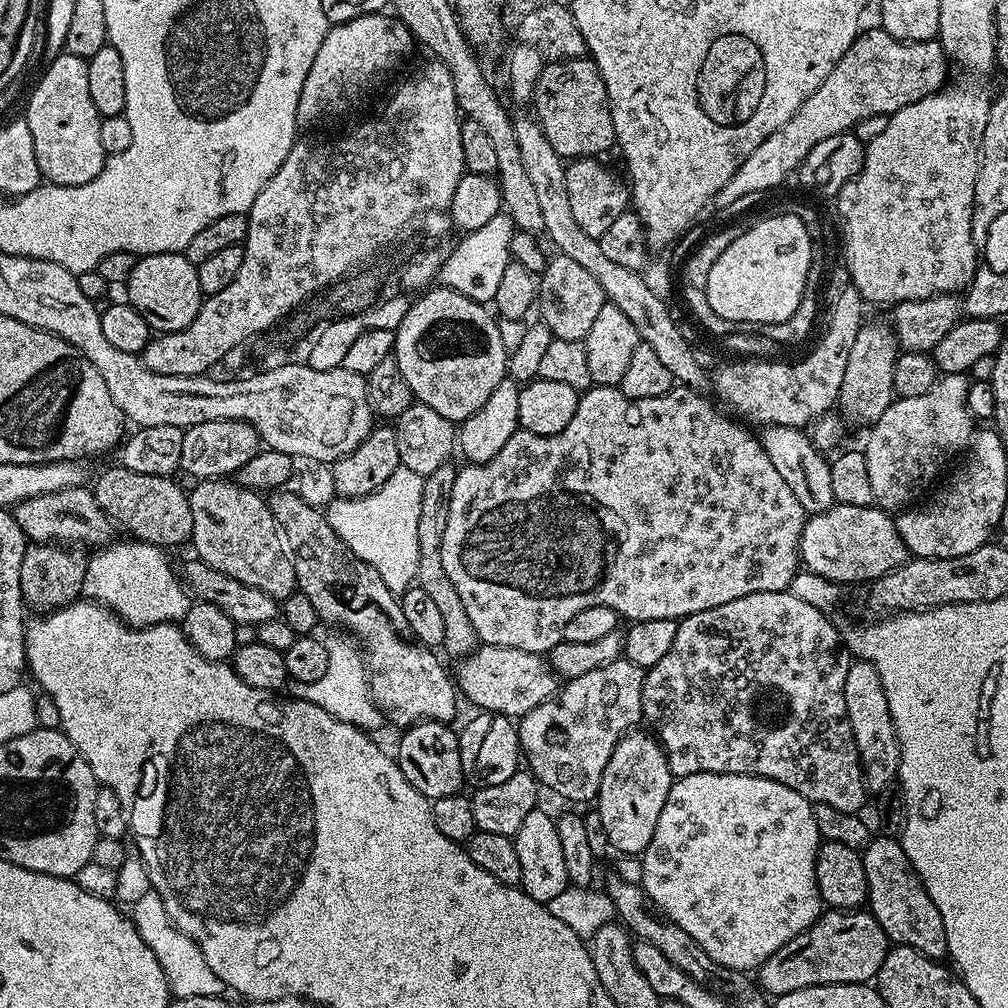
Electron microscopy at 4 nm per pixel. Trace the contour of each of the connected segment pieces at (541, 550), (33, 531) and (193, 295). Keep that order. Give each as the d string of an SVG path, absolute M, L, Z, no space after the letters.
M593 386L581 395L578 402L578 410L574 410L574 418L570 418L570 422L566 425L566 430L562 430L558 434L550 434L549 436L535 436L529 432L518 430L510 438L510 442L506 442L506 446L502 446L502 450L498 450L498 454L494 454L494 458L490 458L490 462L468 464L459 469L457 476L454 478L454 488L449 502L449 517L446 518L446 532L445 537L442 538L442 565L446 568L449 580L454 582L454 587L458 590L458 597L462 598L466 615L470 618L470 622L473 623L476 639L480 644L493 644L494 646L506 646L514 650L547 654L563 637L566 622L570 622L570 618L574 618L574 614L578 614L578 610L587 610L590 606L610 606L610 610L614 610L617 617L624 619L625 616L625 621L628 622L637 620L679 621L690 614L698 614L702 610L710 610L714 606L722 606L725 602L734 602L734 598L746 598L746 594L782 592L791 589L792 580L796 577L796 573L802 564L800 558L800 535L804 530L806 519L804 508L799 504L798 498L794 496L794 491L790 490L786 479L782 478L774 468L761 441L756 436L755 438L752 437L742 425L735 424L734 421L727 420L724 416L719 416L712 409L711 402L703 400L698 393L700 392L693 390L691 387L676 386L673 387L672 391L662 394L658 398L628 400L626 394L620 392L619 387Z
M84 486L60 489L15 505L14 515L25 537L32 542L63 542L68 546L79 545L76 544L79 540L84 544L96 544L92 546L107 545L113 539L113 521L100 509L95 495L86 489Z
M178 252L139 257L134 270L130 270L126 291L128 291L127 303L131 304L134 310L138 310L142 318L146 318L148 327L156 334L177 332L190 326L202 303L196 265Z

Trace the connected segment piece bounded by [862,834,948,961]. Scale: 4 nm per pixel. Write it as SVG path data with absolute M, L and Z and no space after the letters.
M876 834L862 849L866 882L868 883L867 911L882 926L893 945L901 944L907 948L918 950L932 960L943 961L948 956L946 942L946 925L942 922L942 914L938 914L938 906L926 894L924 883L912 869L910 858L906 858L906 850L895 836Z

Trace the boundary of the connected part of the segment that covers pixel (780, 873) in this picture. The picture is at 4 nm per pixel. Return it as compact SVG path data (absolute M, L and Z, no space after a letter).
M699 772L673 779L672 789L668 791L666 806L662 806L662 814L658 814L658 826L654 826L654 838L650 838L650 846L640 856L642 862L642 882L640 887L650 894L650 898L665 912L714 962L718 962L727 968L733 968L736 972L745 974L759 969L760 965L770 958L786 942L790 942L798 934L802 934L820 919L822 901L818 882L816 881L816 855L822 843L822 837L818 830L818 822L814 818L813 803L798 790L790 790L790 786L782 786L782 782L774 782L770 778L761 776L743 776L742 774L726 774L725 772Z

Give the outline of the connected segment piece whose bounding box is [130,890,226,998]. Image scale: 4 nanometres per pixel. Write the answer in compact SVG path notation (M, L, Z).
M155 890L148 891L144 897L131 905L130 919L136 925L140 937L154 950L158 962L168 979L168 991L173 997L218 996L223 997L226 989L222 978L208 965L199 946L189 936L182 933L168 919L164 902Z

